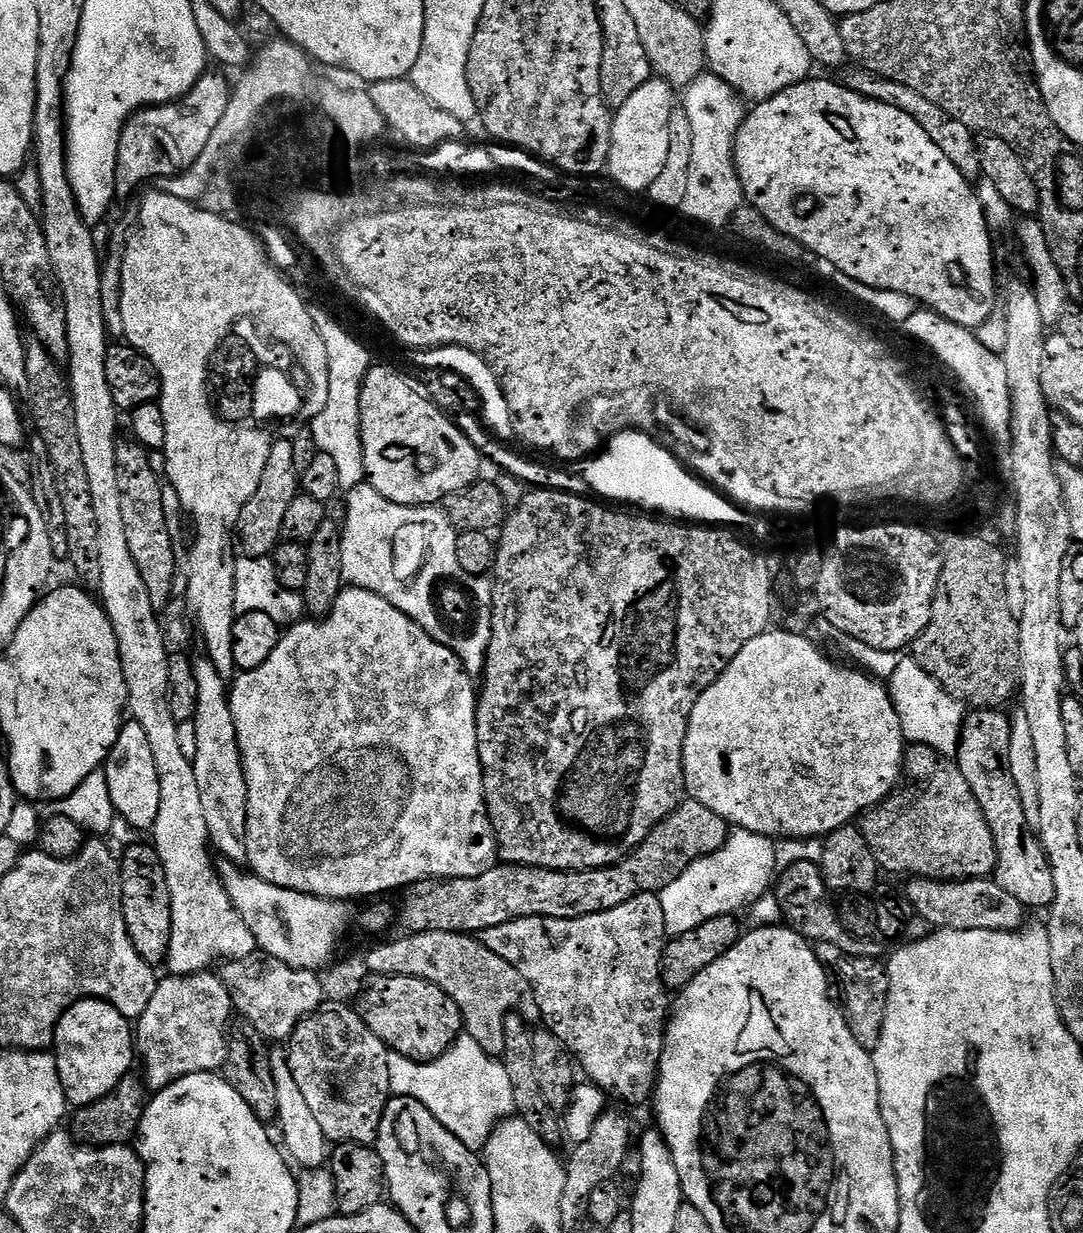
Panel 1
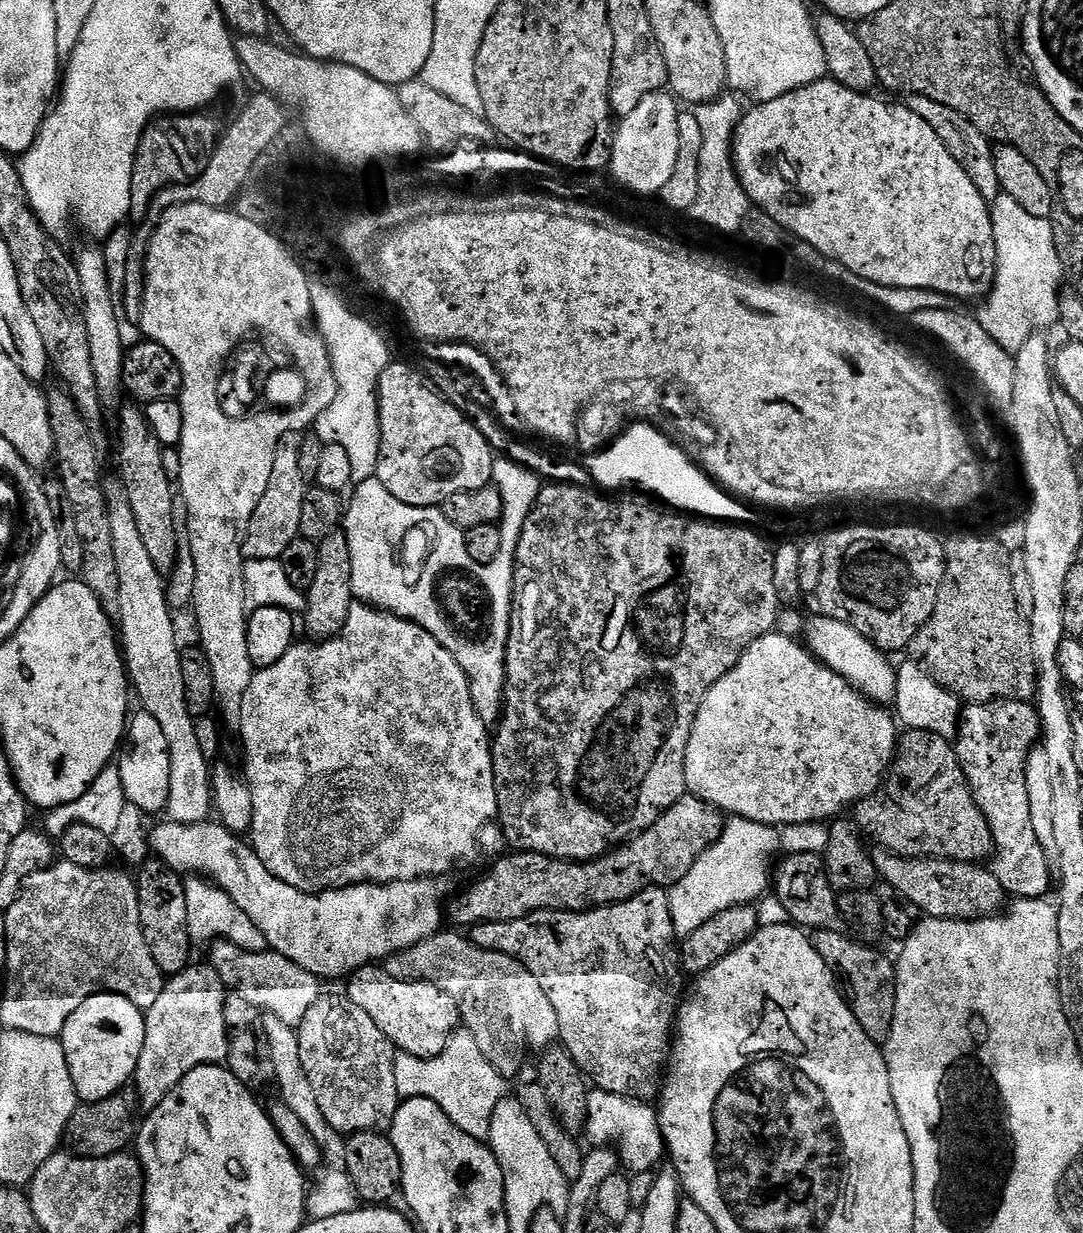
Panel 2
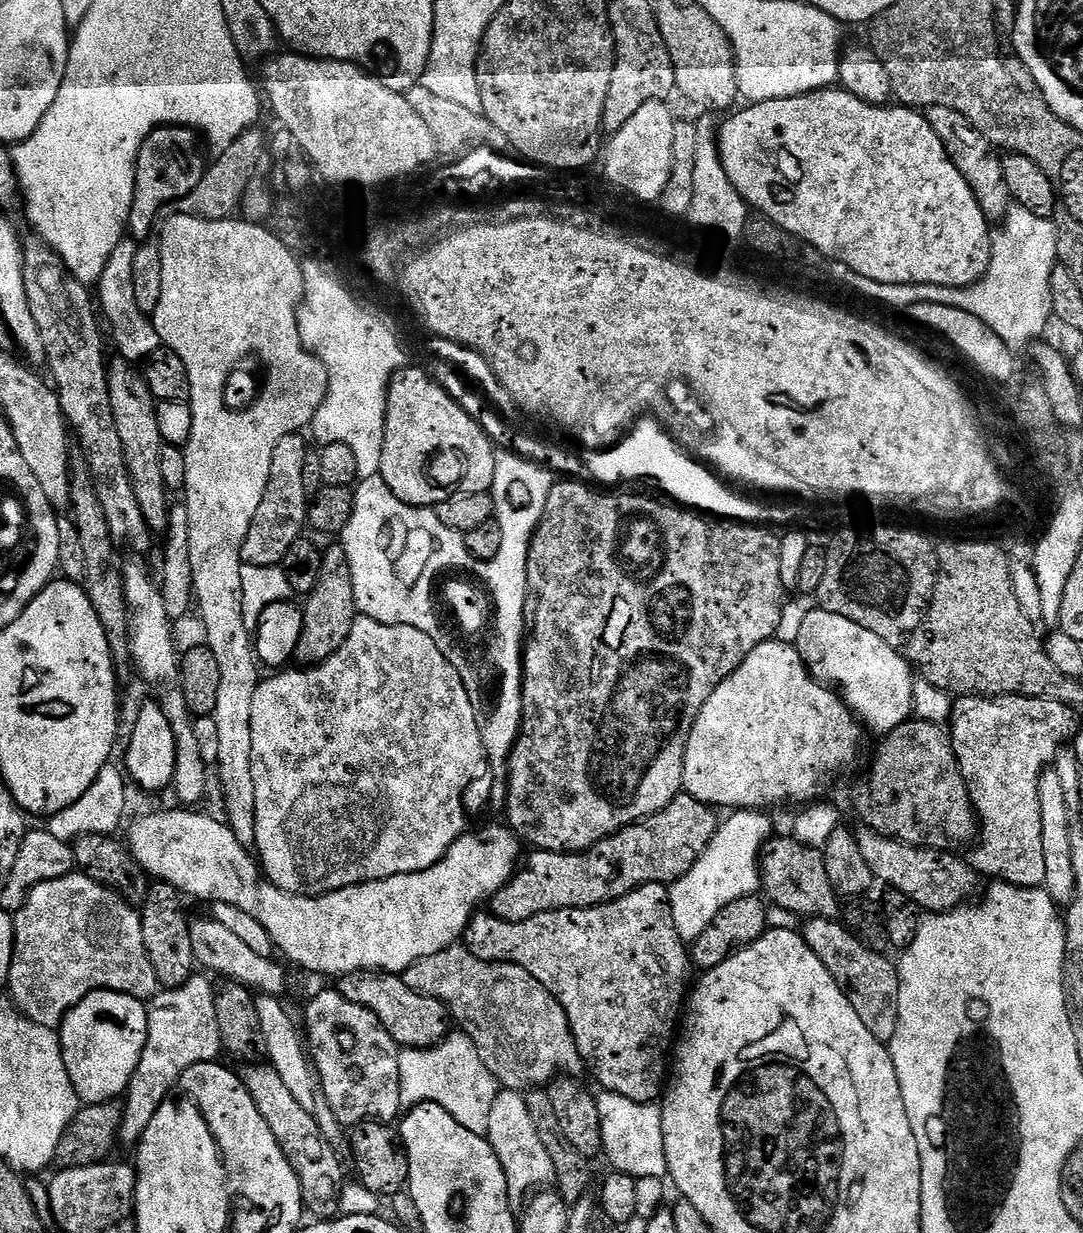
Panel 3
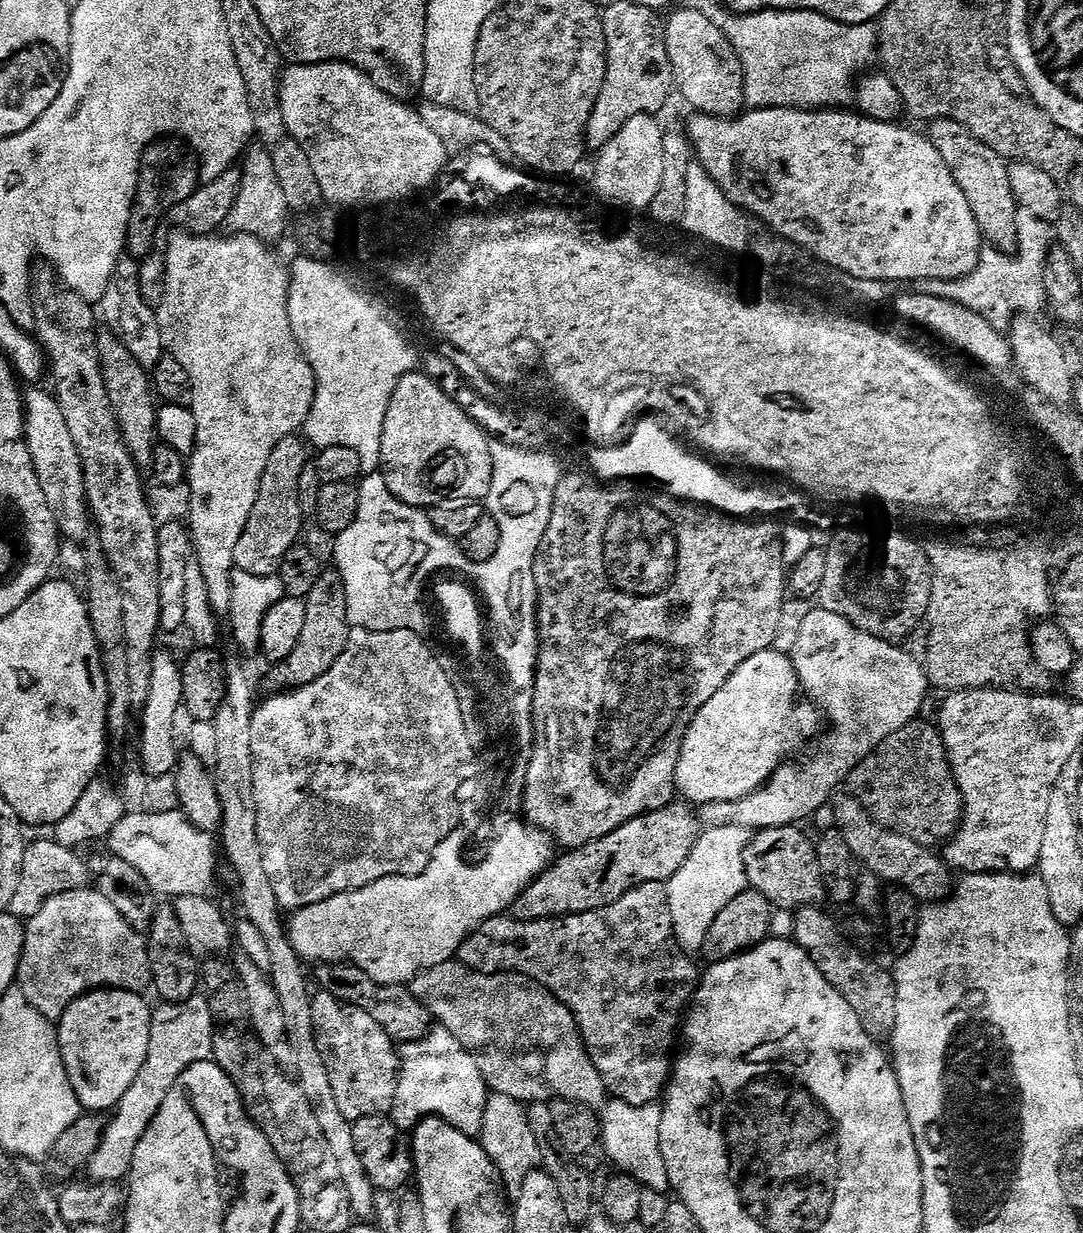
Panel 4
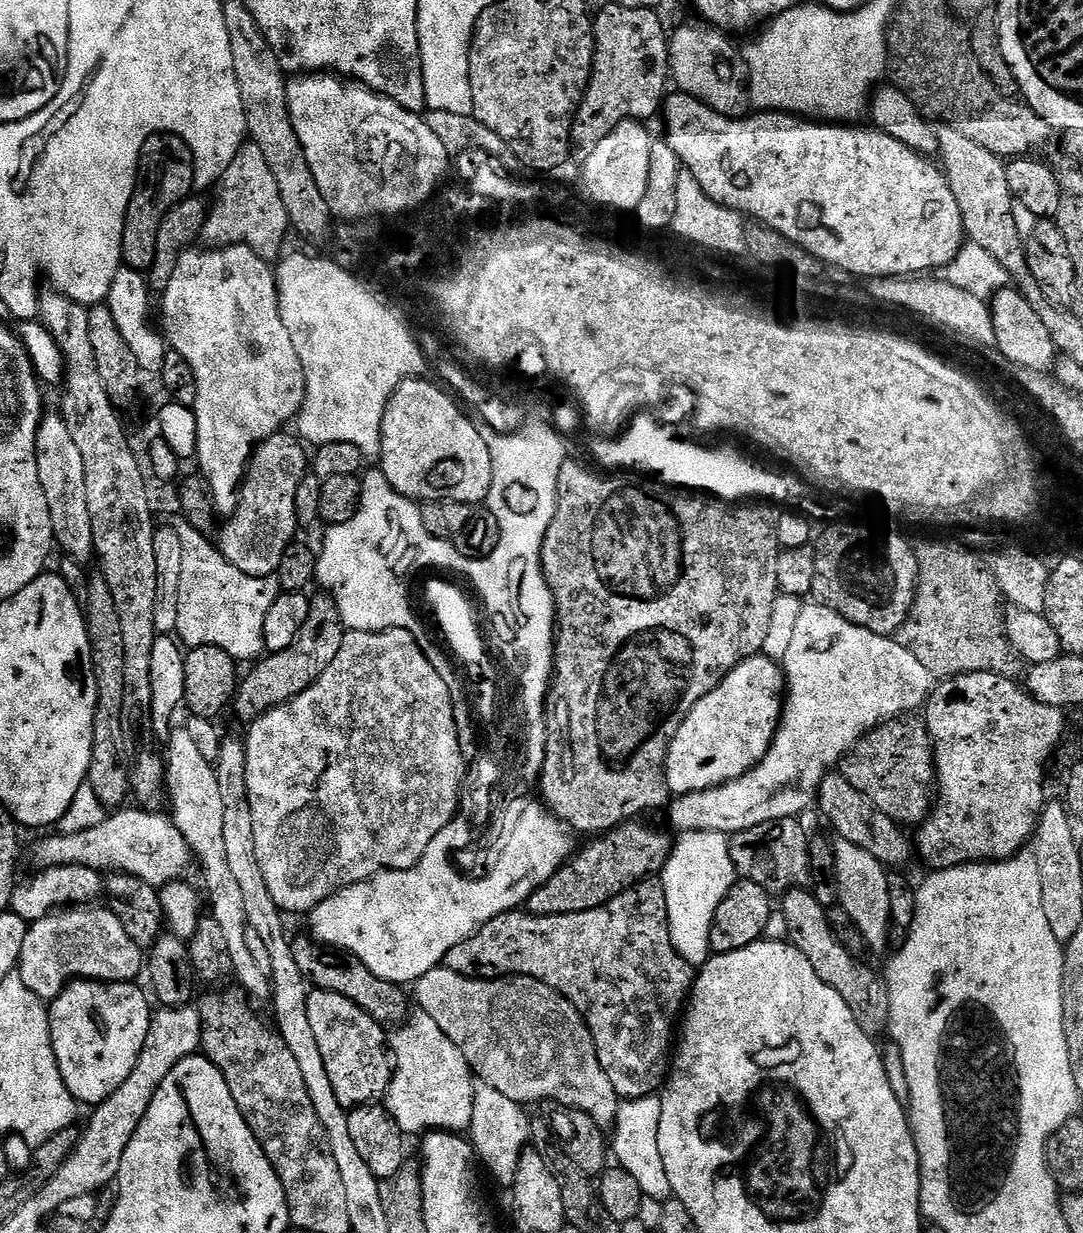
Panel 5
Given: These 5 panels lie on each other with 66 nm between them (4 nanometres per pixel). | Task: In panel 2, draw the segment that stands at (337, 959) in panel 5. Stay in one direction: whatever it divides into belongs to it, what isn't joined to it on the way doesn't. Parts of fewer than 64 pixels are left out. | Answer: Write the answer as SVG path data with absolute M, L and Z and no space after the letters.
M380 966L358 968L348 982L347 999L373 1019L374 1025L390 1040L397 1053L419 1060L434 1058L442 1054L442 1050L446 1050L446 1042L450 1042L452 1035L461 1027L460 1007L456 1005L454 998L450 998L450 994L446 994L446 990L442 990L437 984L421 980L399 980Z

